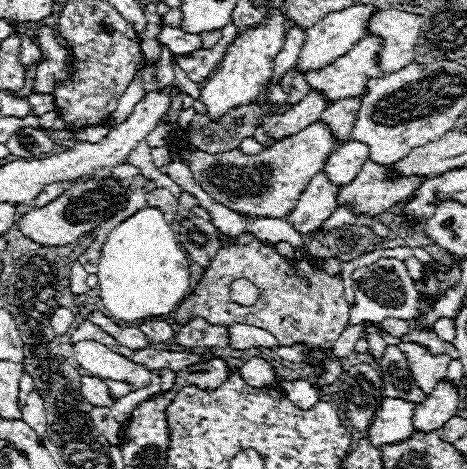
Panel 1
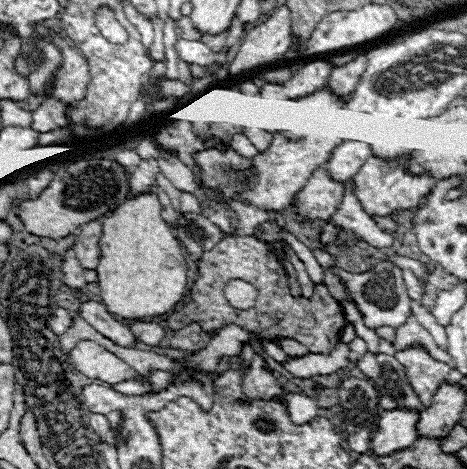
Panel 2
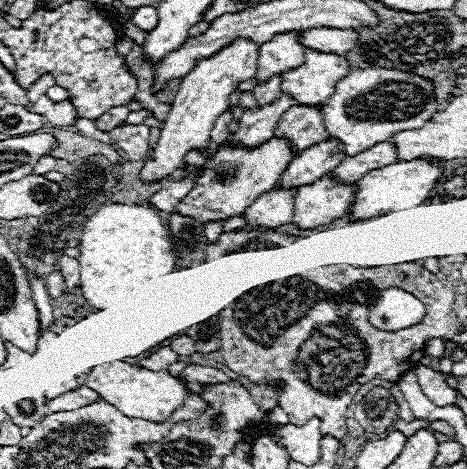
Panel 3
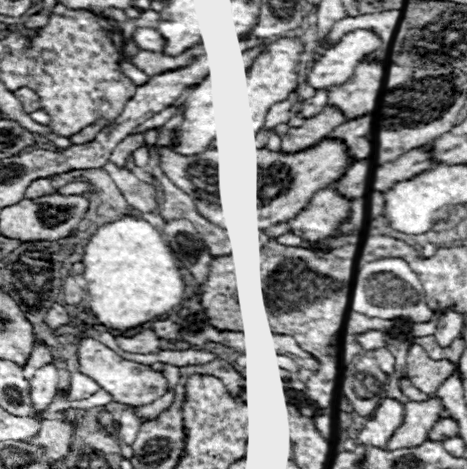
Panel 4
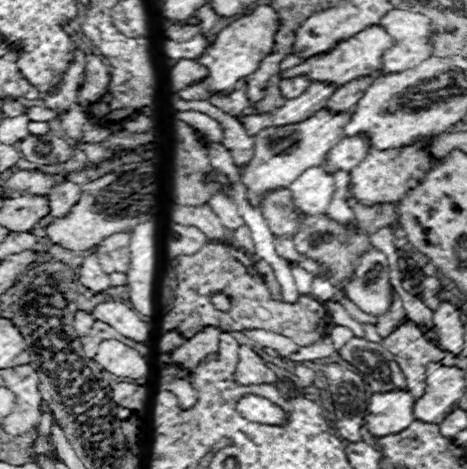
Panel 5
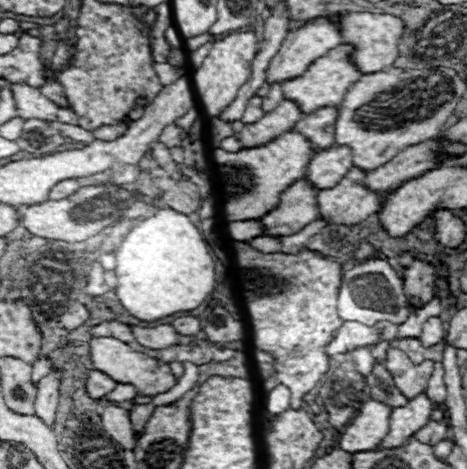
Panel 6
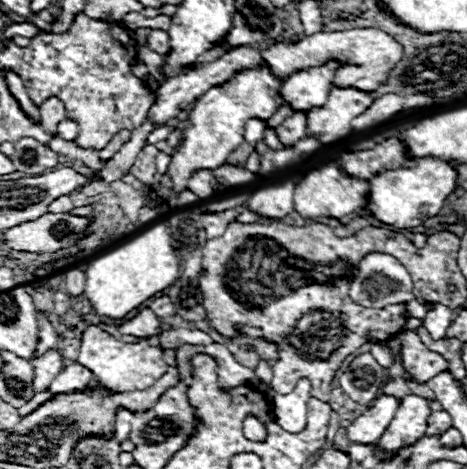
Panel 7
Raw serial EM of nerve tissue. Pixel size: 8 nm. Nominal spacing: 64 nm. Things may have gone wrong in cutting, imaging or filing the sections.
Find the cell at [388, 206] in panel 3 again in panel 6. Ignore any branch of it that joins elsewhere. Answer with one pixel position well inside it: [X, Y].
[450, 187]

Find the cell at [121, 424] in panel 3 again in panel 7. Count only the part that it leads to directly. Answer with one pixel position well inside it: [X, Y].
[46, 438]

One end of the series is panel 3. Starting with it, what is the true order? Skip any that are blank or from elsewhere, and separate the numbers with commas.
3, 7, 4, 6, 1, 2, 5

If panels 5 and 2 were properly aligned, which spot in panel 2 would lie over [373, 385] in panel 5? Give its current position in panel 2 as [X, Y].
[383, 398]

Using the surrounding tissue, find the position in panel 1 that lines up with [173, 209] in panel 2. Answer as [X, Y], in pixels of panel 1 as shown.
[179, 215]

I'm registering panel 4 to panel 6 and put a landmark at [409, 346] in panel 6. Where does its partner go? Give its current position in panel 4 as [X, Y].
[428, 341]

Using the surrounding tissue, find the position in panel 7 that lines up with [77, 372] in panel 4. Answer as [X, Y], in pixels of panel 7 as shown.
[75, 362]

